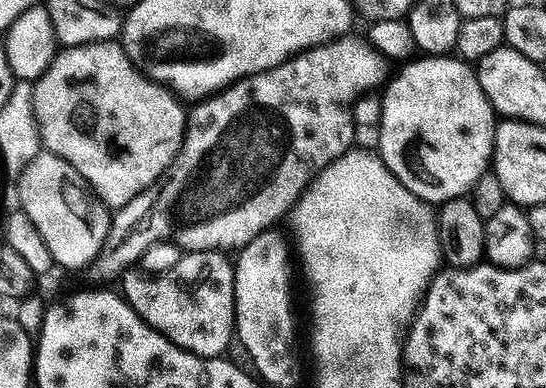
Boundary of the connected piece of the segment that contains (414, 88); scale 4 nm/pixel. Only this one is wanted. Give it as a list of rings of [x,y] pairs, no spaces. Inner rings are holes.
[[[419,58],[412,59],[400,76],[392,75],[386,85],[387,93],[382,93],[383,119],[377,125],[384,153],[396,148],[403,152],[411,148],[419,168],[439,187],[443,200],[463,198],[488,171],[495,150],[495,125],[497,113],[492,108],[485,90],[481,90],[476,69],[462,59]]]

